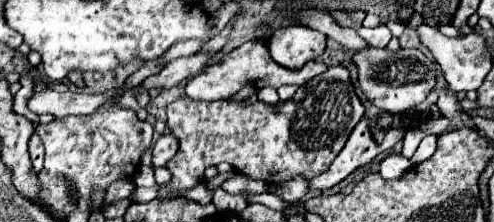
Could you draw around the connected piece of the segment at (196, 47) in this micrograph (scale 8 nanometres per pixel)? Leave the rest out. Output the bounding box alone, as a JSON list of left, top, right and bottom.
[164,39,204,63]

